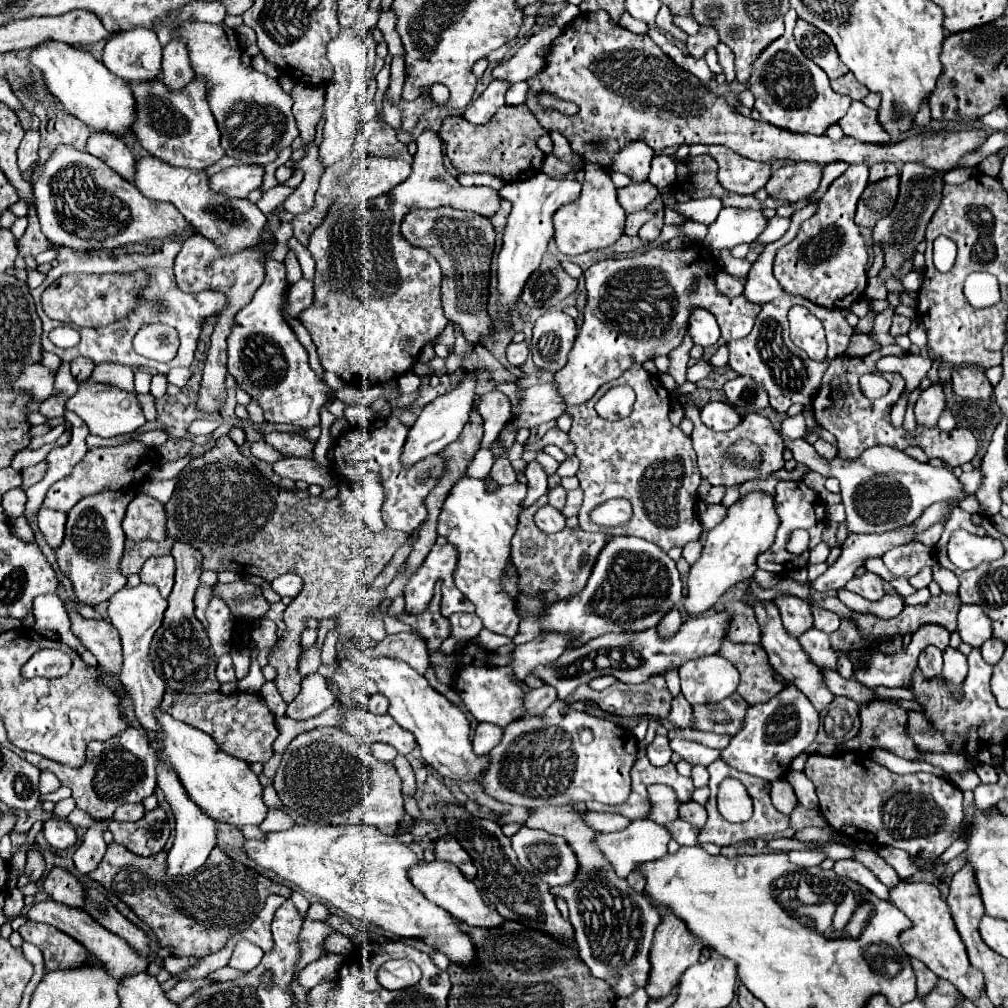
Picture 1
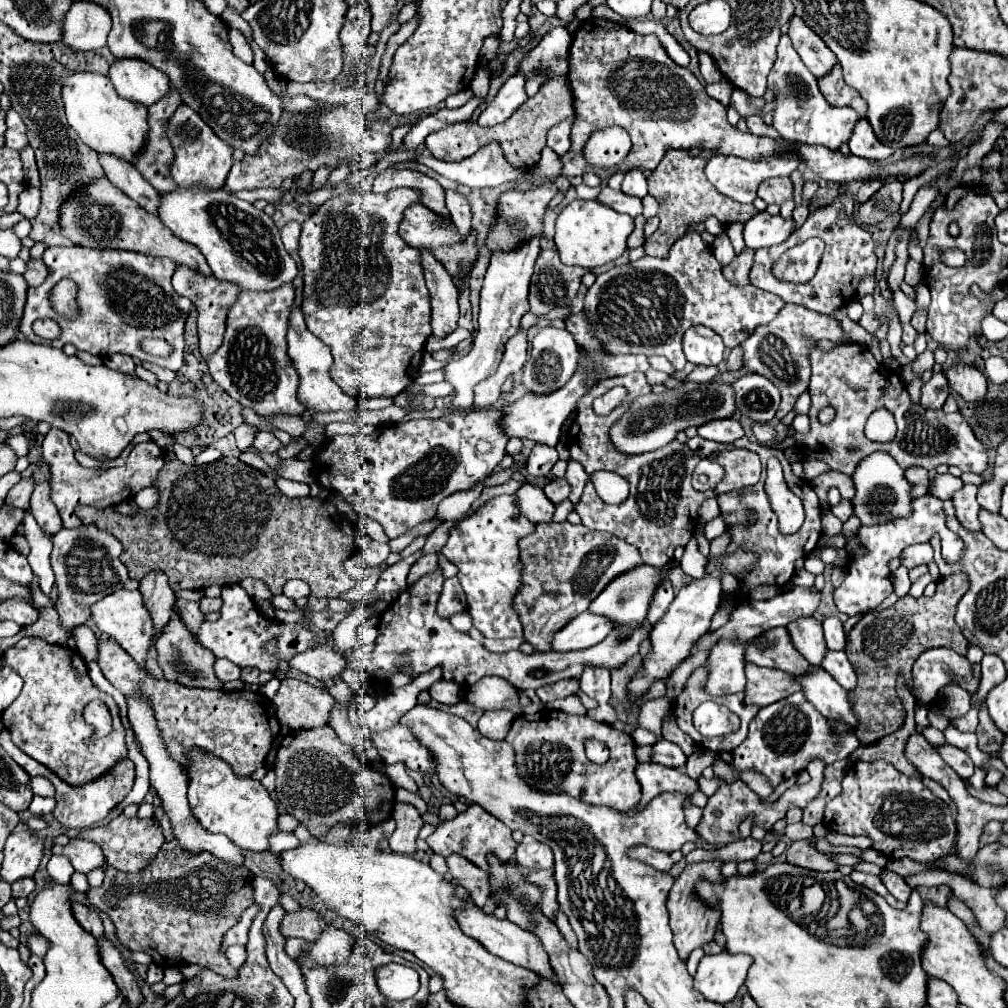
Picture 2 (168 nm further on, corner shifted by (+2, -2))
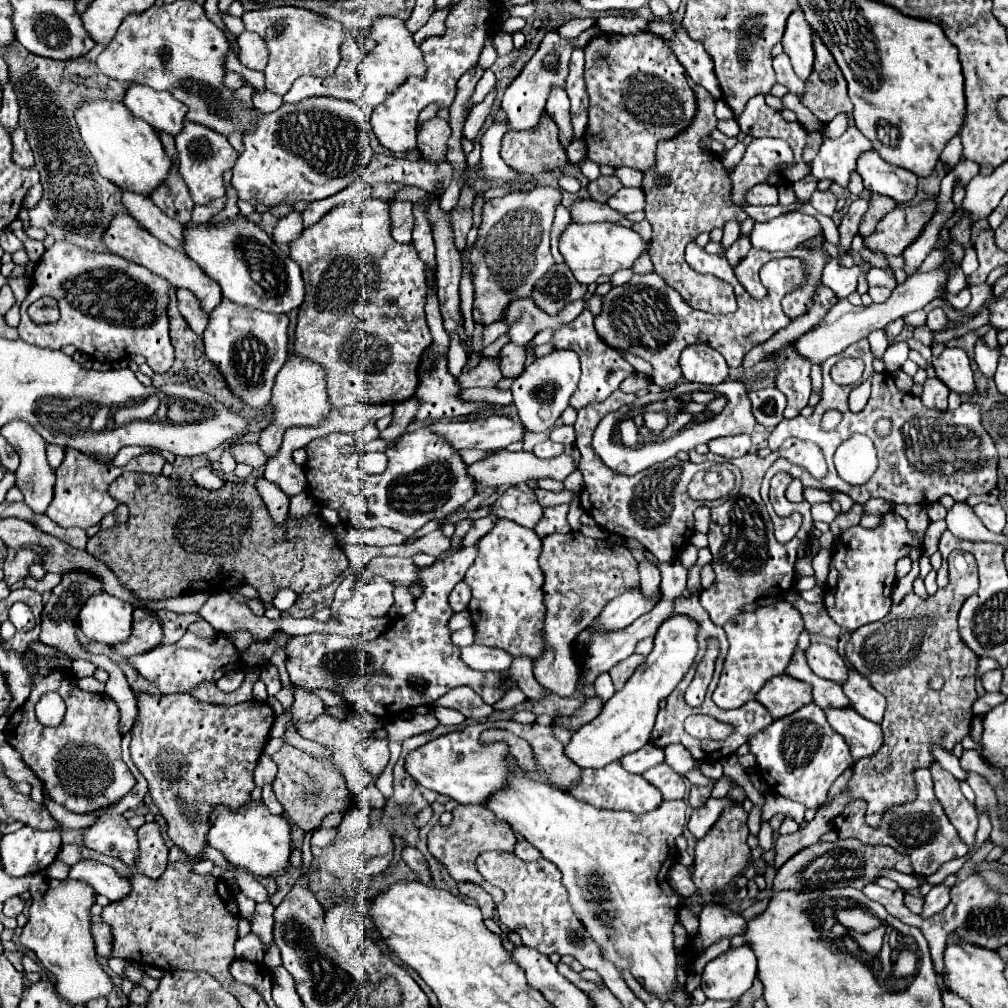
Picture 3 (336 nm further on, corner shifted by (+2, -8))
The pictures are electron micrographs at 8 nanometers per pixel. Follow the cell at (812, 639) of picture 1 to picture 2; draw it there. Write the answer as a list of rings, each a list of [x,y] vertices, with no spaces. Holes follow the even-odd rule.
[[[829,650],[821,666],[823,666],[823,670],[827,670],[845,690],[853,690],[853,688],[857,686],[855,670],[853,670],[851,662],[847,660],[847,654],[845,654],[845,652],[833,652],[833,650]]]

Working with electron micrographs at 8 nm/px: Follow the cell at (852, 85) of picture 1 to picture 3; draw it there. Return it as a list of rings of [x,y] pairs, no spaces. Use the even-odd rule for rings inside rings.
[[[815,38],[815,68],[805,82],[805,96],[801,102],[821,120],[831,122],[839,112],[853,112],[853,104],[847,96],[847,82],[835,64],[827,46]]]

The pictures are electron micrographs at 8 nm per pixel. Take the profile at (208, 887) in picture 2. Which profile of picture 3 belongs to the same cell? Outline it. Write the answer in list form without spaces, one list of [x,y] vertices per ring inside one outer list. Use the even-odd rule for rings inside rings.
[[[173,846],[161,878],[131,876],[131,892],[117,902],[109,902],[101,912],[113,934],[111,956],[133,960],[141,966],[145,962],[161,970],[201,970],[229,990],[235,982],[229,966],[235,960],[233,944],[237,940],[239,906],[227,882],[213,874],[195,874],[195,864],[183,848]]]

